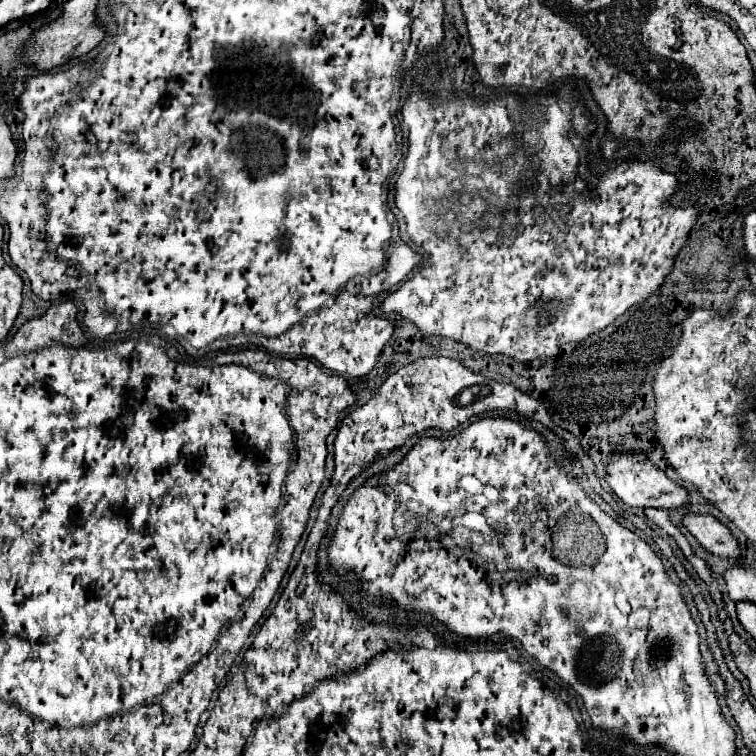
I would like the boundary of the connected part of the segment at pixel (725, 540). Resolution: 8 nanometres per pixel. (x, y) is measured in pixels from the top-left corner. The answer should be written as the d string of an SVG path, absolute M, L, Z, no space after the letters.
M686 513L682 525L694 535L694 539L710 553L720 557L740 557L740 547L730 529L712 515Z

